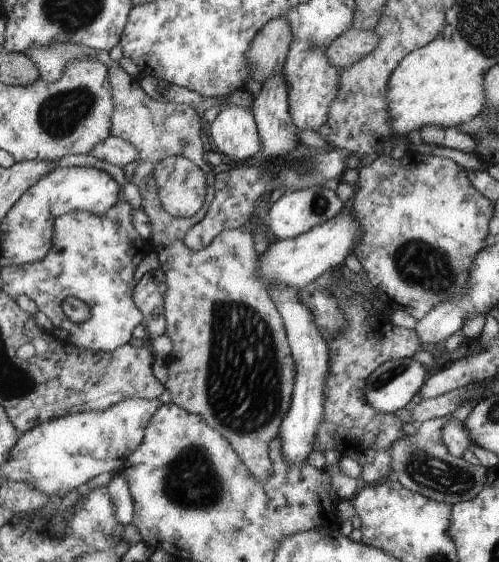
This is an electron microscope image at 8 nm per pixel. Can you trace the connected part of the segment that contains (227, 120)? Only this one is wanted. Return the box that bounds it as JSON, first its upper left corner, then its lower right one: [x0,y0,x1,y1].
[208,105,261,162]

